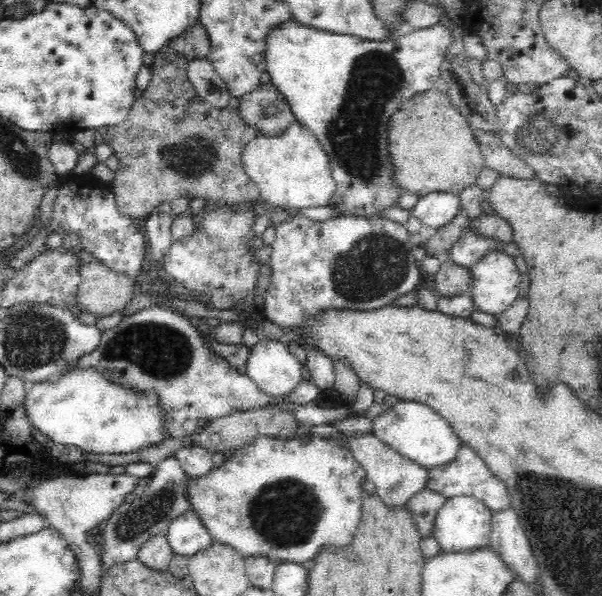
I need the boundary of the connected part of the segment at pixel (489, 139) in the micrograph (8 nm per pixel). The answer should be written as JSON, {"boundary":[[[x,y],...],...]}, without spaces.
{"boundary":[[[473,130],[484,160],[484,167],[497,172],[499,177],[531,180],[537,179],[537,173],[512,153],[495,133]]]}

